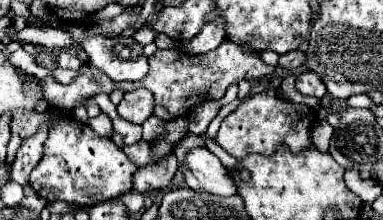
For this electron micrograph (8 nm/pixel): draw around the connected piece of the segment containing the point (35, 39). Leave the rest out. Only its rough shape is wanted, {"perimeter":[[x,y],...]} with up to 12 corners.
{"perimeter":[[25,27],[17,41],[47,49],[77,47],[63,29]]}

